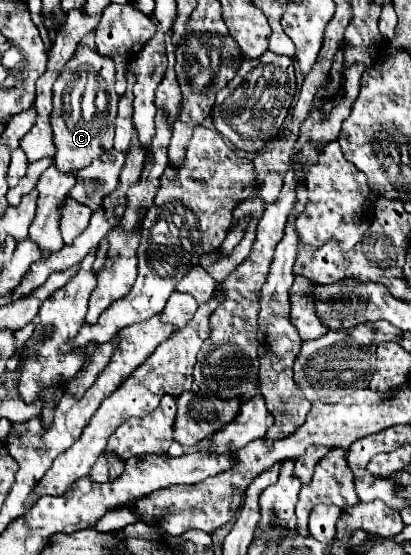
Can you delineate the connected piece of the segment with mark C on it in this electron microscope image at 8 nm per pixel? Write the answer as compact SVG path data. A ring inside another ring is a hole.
M78 48L74 58L66 64L62 74L54 82L54 110L50 124L54 130L56 146L54 166L62 174L78 172L102 152L112 150L118 100L120 96L114 90L114 62L110 62L106 56L98 56L90 48ZM90 80L92 84L96 84L96 100L84 100L84 90Z

